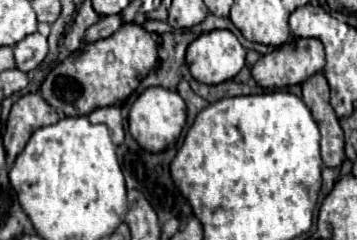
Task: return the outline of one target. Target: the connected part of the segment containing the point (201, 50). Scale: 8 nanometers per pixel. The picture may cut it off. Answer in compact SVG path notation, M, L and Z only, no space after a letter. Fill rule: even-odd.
M226 29L202 33L186 51L186 63L192 77L206 85L218 85L236 77L244 67L244 57L246 49L236 35Z

